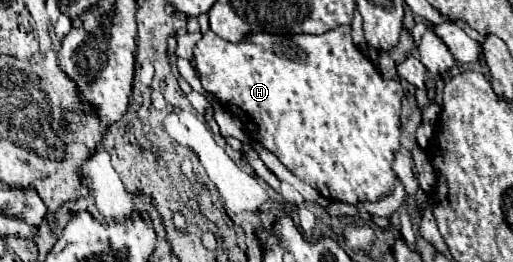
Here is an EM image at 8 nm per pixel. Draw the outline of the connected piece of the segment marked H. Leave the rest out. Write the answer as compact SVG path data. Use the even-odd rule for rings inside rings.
M338 26L330 32L324 32L320 36L312 36L312 34L294 34L294 36L274 36L274 34L252 34L248 40L232 44L222 40L220 36L216 36L212 30L208 30L196 44L194 50L196 62L194 68L202 80L202 86L212 92L222 106L234 114L242 124L244 130L250 134L250 138L258 140L264 148L268 148L290 172L294 172L300 180L304 180L306 184L310 184L312 188L316 188L322 196L326 196L328 200L338 200L338 202L348 202L348 204L356 204L356 202L378 202L384 196L388 196L394 190L394 182L396 182L396 172L392 170L392 162L394 162L394 154L400 148L400 100L404 96L404 88L398 80L386 80L382 78L382 74L378 72L378 68L374 66L372 60L368 60L352 42L350 38L350 26Z

